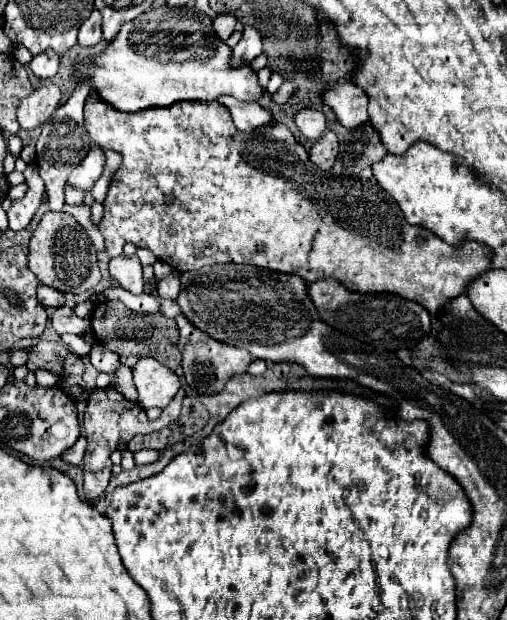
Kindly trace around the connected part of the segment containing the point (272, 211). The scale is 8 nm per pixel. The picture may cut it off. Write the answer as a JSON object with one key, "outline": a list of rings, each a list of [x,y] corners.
{"outline":[[[91,93],[91,97],[87,99],[87,105],[85,105],[85,127],[97,145],[101,145],[103,149],[113,149],[123,155],[123,163],[117,169],[115,177],[111,179],[107,197],[103,201],[103,207],[105,207],[103,219],[97,225],[97,229],[105,237],[105,251],[109,257],[121,255],[125,243],[135,243],[137,247],[147,247],[149,251],[153,251],[153,255],[157,259],[169,263],[179,273],[191,271],[191,269],[201,269],[205,265],[215,265],[215,263],[247,263],[247,265],[257,265],[257,267],[265,267],[271,271],[299,275],[307,283],[323,279],[323,277],[331,277],[331,279],[337,279],[339,283],[343,283],[345,287],[349,287],[351,291],[395,293],[399,297],[413,299],[413,301],[421,303],[431,315],[437,315],[447,305],[447,301],[451,297],[461,295],[473,279],[477,279],[481,273],[491,269],[491,265],[489,265],[491,251],[487,247],[483,247],[481,243],[475,243],[475,241],[467,241],[461,247],[451,247],[443,239],[439,239],[437,235],[427,231],[425,227],[409,225],[405,221],[397,201],[393,197],[389,197],[387,191],[383,191],[383,189],[379,195],[377,183],[373,183],[373,181],[363,183],[357,177],[343,179],[341,175],[321,171],[319,167],[315,169],[315,163],[311,163],[309,153],[303,149],[301,143],[295,141],[295,137],[291,135],[291,131],[283,123],[273,123],[273,127],[259,127],[253,133],[245,133],[245,131],[241,133],[241,131],[237,131],[229,111],[221,103],[177,103],[173,107],[151,107],[149,111],[137,111],[133,115],[131,113],[125,115],[113,107],[105,105],[95,93]]]}

